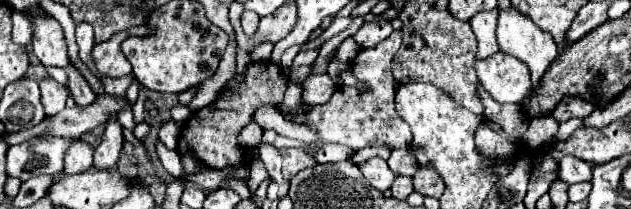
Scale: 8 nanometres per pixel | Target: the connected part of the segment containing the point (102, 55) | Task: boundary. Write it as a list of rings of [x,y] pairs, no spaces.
[[[132,26],[132,28],[126,28],[122,32],[116,32],[106,42],[94,44],[94,48],[92,48],[92,60],[94,60],[96,70],[102,76],[108,76],[108,78],[128,76],[130,74],[130,62],[120,52],[120,42],[124,38],[128,38],[128,36],[142,36],[142,34],[148,34],[148,32],[150,30],[144,28],[144,26]]]

